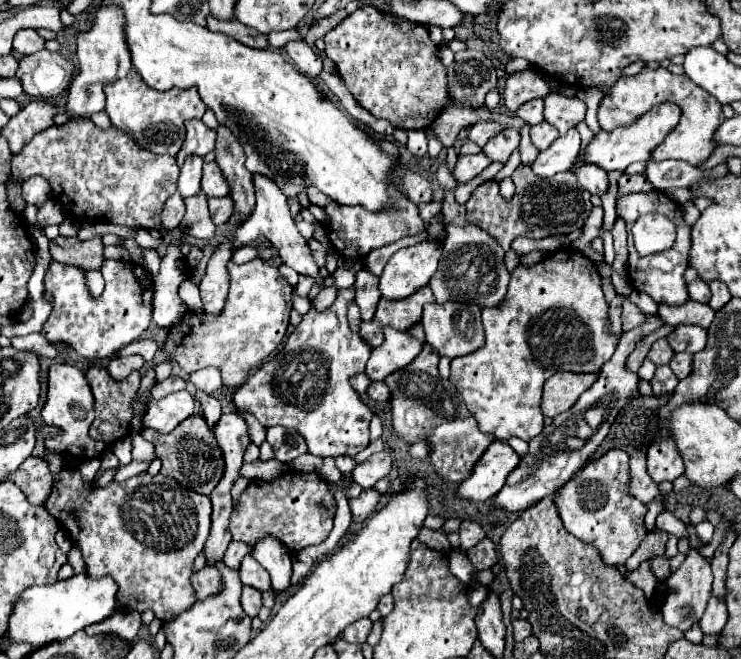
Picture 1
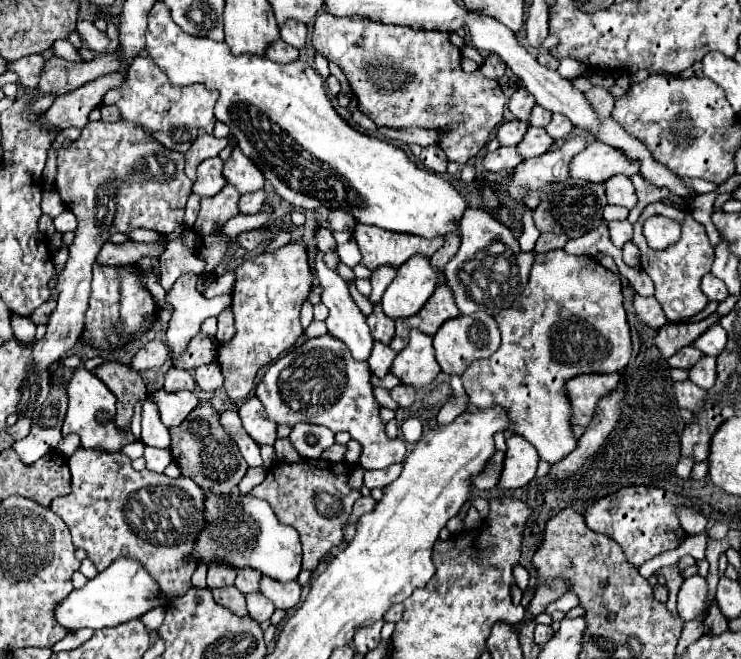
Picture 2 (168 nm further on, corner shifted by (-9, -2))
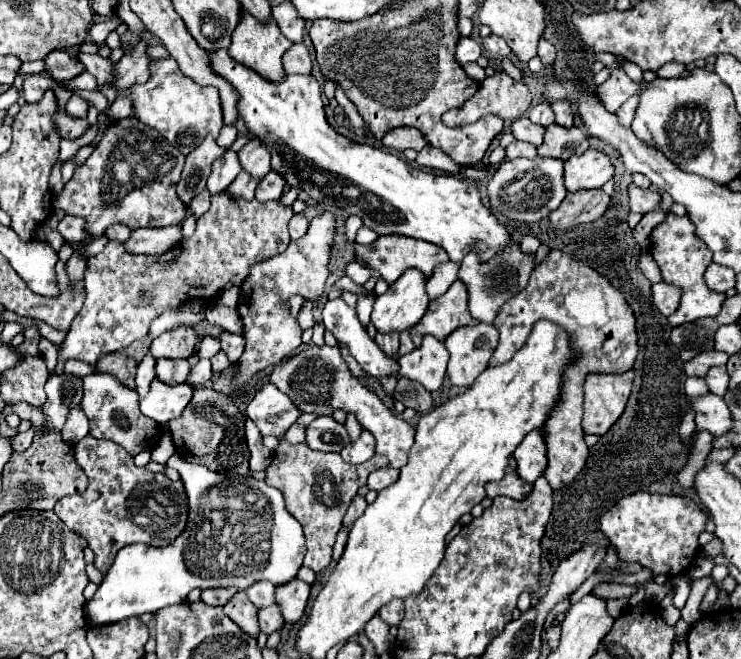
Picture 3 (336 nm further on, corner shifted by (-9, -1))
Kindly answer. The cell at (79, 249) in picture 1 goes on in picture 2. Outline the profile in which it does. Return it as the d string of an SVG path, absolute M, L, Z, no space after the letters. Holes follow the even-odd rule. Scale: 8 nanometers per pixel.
M107 241L99 255L97 255L97 263L101 265L133 265L137 259L149 255L149 257L159 257L163 253L165 243L133 243L127 241L123 245L115 245L111 241Z

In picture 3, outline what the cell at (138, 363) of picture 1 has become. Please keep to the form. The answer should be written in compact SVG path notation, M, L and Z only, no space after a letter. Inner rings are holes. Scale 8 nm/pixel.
M177 326L155 338L149 350L155 358L189 358L195 354L197 342L199 336L193 326Z

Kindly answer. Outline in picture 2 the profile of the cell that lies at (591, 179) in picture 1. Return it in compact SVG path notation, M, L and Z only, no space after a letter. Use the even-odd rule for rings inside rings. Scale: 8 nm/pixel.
M615 175L613 179L605 181L603 185L605 185L607 201L609 201L611 205L621 205L621 207L631 209L631 207L637 203L635 189L633 189L633 185L631 185L631 179L629 179L629 177Z

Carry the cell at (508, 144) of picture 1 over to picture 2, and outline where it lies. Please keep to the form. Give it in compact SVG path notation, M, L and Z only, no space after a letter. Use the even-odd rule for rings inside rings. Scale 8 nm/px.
M529 127L529 131L525 133L525 139L517 145L517 153L523 159L531 159L531 157L543 155L551 145L553 145L553 139L547 135L545 129Z

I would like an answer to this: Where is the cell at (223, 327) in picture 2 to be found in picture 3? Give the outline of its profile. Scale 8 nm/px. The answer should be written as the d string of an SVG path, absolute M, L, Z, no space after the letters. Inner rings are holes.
M223 332L219 338L221 338L221 348L229 358L229 364L237 364L245 348L245 338L231 332Z

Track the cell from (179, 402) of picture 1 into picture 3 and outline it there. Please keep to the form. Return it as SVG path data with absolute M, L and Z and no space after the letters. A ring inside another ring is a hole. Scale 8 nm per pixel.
M157 378L151 382L151 388L145 398L139 400L139 408L143 416L155 420L157 424L165 424L173 418L179 418L185 406L193 396L193 388L187 384L165 386Z

